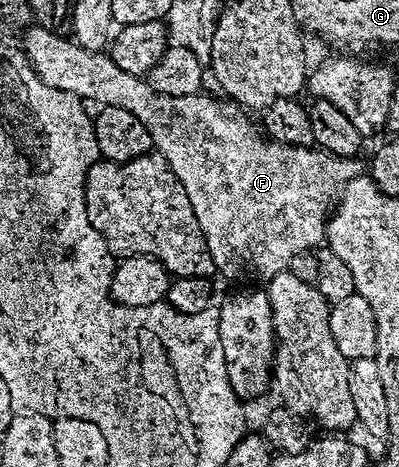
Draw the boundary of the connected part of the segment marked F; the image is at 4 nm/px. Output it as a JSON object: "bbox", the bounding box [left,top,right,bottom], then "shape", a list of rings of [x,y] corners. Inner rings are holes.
{"bbox":[24,23,363,283],"shape":[[[34,23],[31,26],[26,37],[24,33],[26,58],[44,84],[75,93],[87,102],[95,101],[98,107],[124,107],[124,111],[132,111],[132,115],[136,115],[136,119],[148,127],[154,149],[168,159],[176,179],[180,179],[182,191],[187,193],[192,203],[205,252],[219,274],[222,272],[230,281],[266,283],[276,274],[287,272],[293,257],[300,256],[305,249],[317,250],[325,242],[326,223],[332,206],[337,202],[342,188],[363,172],[363,162],[361,165],[360,160],[353,157],[335,157],[322,148],[285,145],[273,139],[262,141],[263,134],[257,128],[254,130],[244,118],[229,113],[220,102],[210,97],[173,97],[158,93],[150,86],[149,80],[128,75],[128,71],[116,67],[109,52],[86,49],[69,36],[59,35],[43,25]]]}

